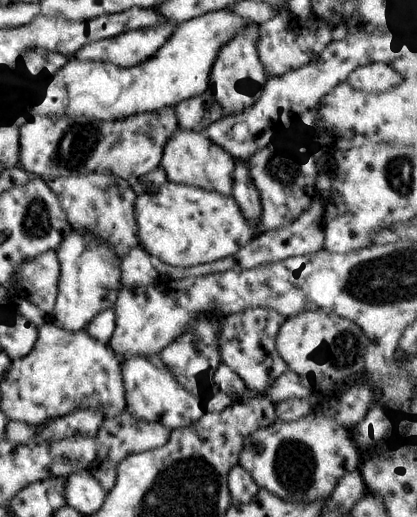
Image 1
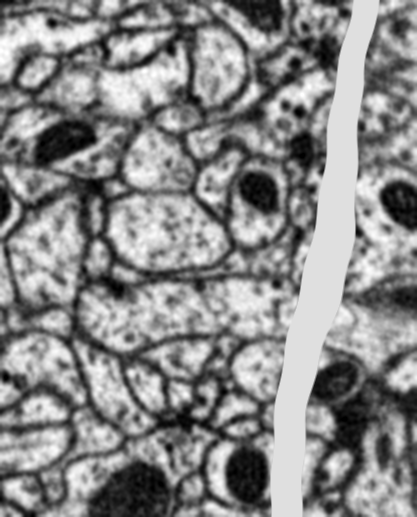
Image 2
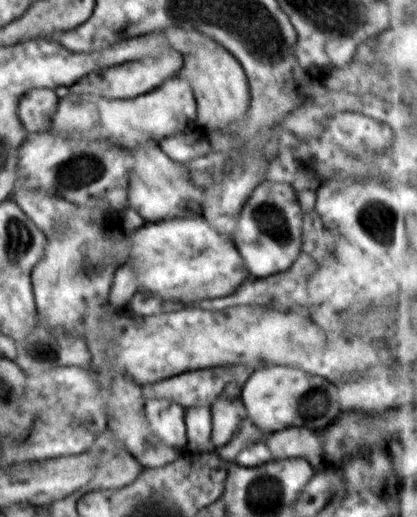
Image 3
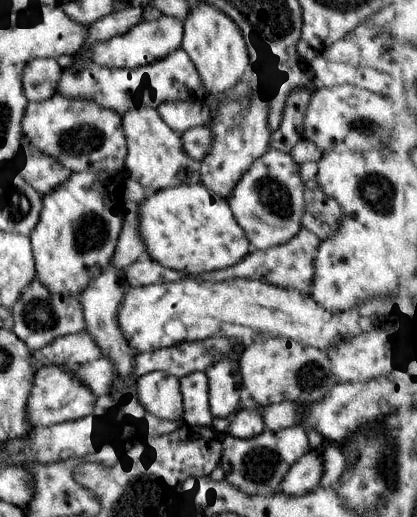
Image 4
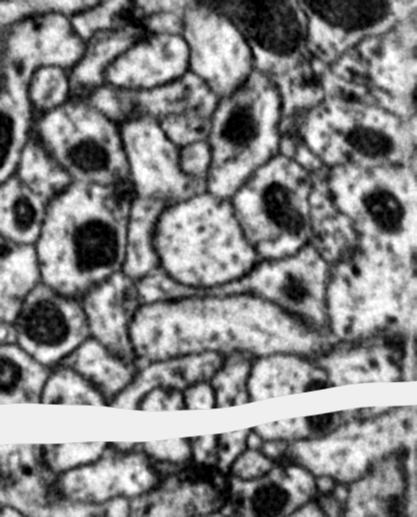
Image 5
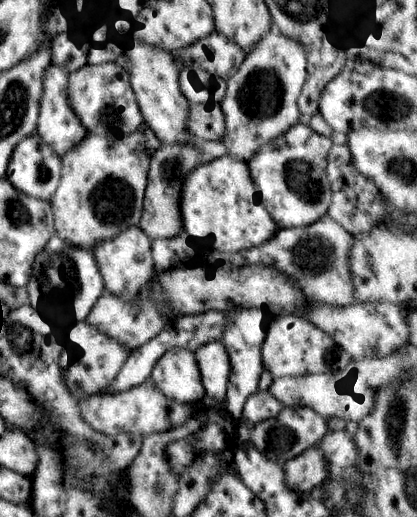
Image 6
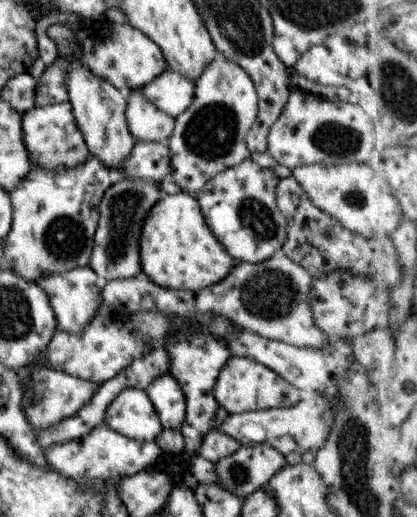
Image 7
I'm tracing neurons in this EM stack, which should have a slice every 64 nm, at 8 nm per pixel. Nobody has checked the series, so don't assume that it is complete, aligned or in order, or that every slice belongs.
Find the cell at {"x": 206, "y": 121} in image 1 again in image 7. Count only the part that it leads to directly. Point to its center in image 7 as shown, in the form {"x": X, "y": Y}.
{"x": 147, "y": 124}

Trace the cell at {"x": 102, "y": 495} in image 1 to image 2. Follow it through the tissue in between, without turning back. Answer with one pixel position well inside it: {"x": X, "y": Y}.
{"x": 26, "y": 491}

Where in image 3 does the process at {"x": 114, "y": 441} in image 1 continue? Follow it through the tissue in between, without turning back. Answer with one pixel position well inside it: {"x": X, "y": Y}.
{"x": 117, "y": 467}

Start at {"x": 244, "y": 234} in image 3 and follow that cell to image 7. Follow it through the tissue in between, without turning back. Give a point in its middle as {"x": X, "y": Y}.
{"x": 240, "y": 207}

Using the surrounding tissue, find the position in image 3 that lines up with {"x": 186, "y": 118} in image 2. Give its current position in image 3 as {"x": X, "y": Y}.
{"x": 194, "y": 148}

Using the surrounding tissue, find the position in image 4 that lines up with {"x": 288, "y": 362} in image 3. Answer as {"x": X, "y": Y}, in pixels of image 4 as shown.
{"x": 286, "y": 334}

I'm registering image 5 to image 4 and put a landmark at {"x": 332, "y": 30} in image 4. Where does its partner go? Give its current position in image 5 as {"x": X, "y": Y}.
{"x": 338, "y": 45}

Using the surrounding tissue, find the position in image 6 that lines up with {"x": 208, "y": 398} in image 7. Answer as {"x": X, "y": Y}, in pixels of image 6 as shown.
{"x": 251, "y": 360}

